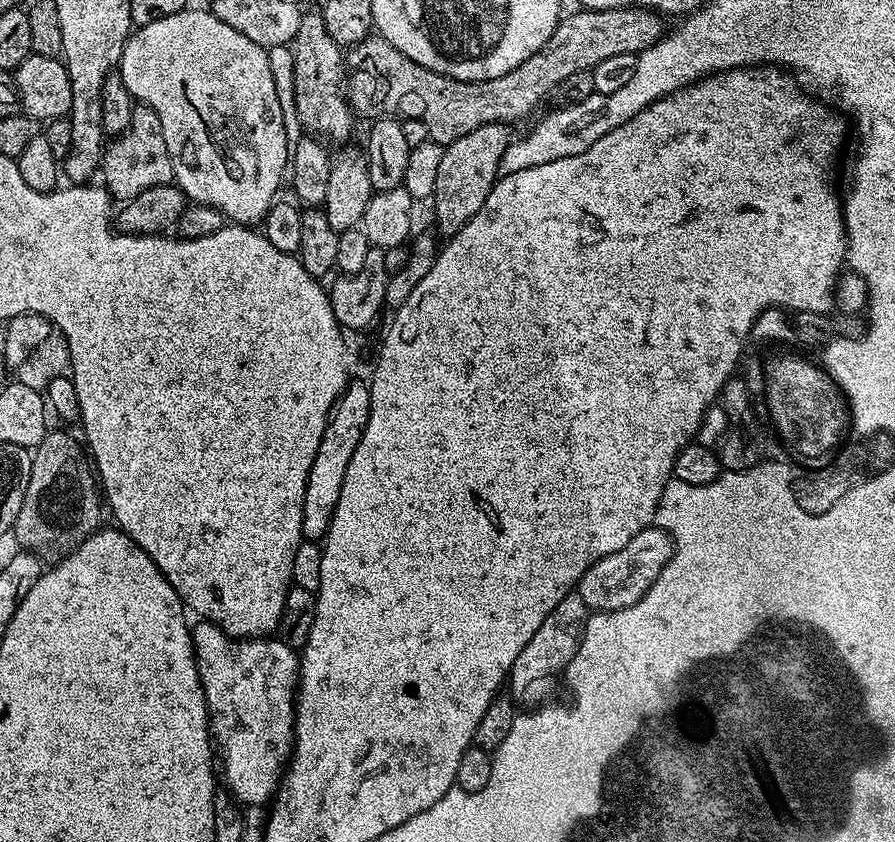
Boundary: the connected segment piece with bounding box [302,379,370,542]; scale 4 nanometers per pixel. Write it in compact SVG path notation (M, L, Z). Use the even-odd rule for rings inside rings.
M353 379L332 405L326 430L318 442L318 454L314 454L314 466L310 466L310 478L306 478L306 494L302 506L303 539L320 542L328 535L328 527L338 506L338 494L342 494L342 478L346 478L346 466L350 466L350 458L354 458L358 442L362 442L366 422L370 422L370 390L365 381Z

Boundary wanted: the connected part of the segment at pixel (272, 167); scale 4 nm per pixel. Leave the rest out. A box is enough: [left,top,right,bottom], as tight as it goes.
[118,10,290,226]

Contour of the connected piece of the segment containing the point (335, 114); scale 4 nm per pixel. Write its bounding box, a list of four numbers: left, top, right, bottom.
[290,11,354,136]

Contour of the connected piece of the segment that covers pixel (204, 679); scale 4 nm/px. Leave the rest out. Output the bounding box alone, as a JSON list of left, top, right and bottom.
[191,622,301,806]

